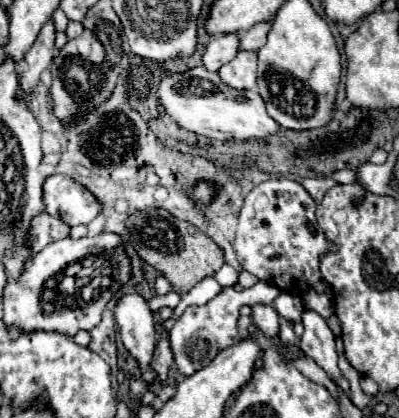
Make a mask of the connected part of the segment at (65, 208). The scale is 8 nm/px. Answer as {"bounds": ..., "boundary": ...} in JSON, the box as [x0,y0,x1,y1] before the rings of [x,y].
{"bounds":[43,176,101,226],"boundary":[[[49,176],[43,184],[43,196],[45,196],[45,206],[47,212],[51,216],[59,216],[61,220],[65,220],[69,226],[77,226],[77,224],[89,224],[99,212],[101,212],[101,202],[75,178],[71,176]]]}

